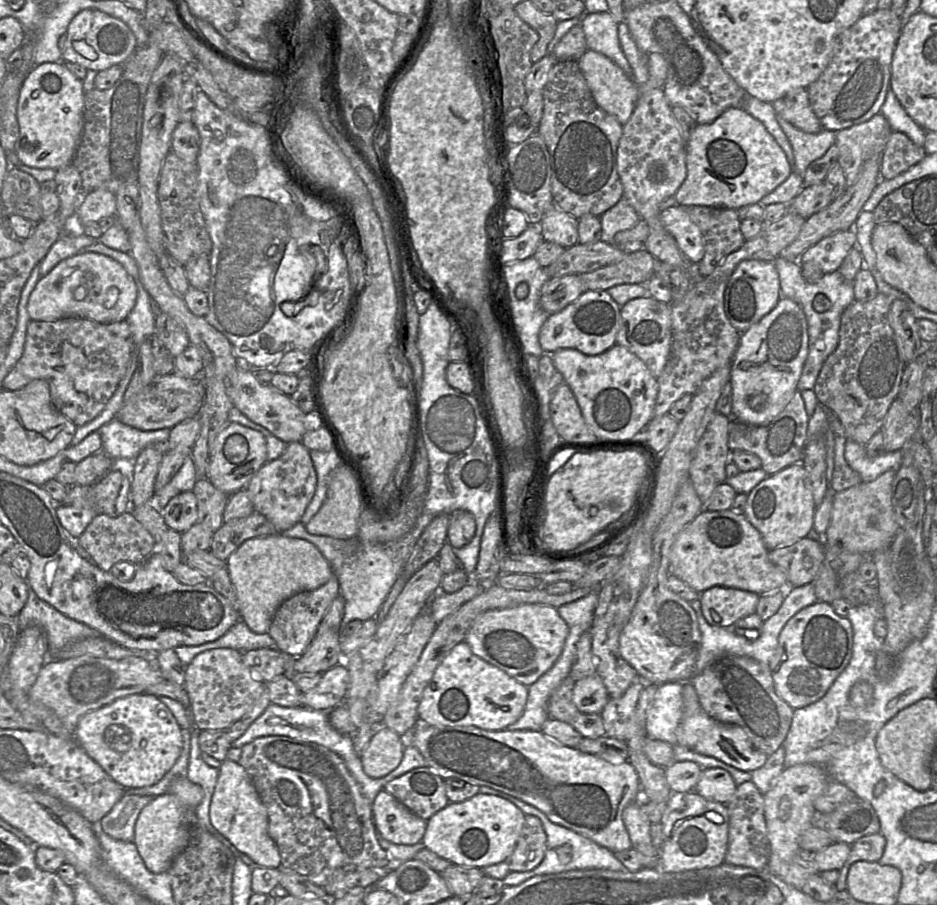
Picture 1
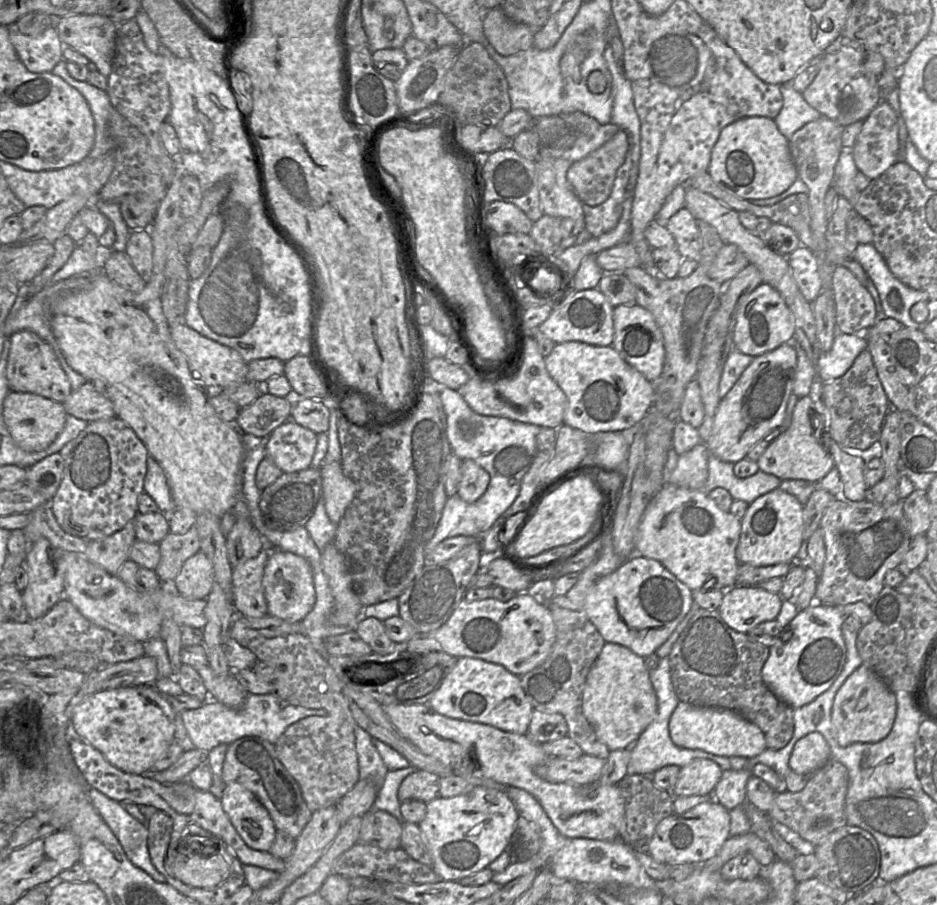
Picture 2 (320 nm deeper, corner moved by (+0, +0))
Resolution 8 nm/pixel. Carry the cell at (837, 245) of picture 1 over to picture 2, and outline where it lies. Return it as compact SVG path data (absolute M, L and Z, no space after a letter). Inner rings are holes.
M807 247L798 248L787 257L795 283L811 305L822 291L818 257Z

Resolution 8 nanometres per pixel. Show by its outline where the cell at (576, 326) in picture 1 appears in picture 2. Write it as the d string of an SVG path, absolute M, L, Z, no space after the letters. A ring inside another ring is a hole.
M566 281L565 292L566 292L565 298L562 301L560 301L556 307L552 309L552 312L549 315L549 317L542 324L538 326L538 330L543 335L551 339L555 344L569 342L569 341L579 341L579 342L584 342L594 346L612 346L612 341L614 337L614 320L613 320L614 307L608 302L605 295L598 288L581 290L576 292L567 291L567 281Z

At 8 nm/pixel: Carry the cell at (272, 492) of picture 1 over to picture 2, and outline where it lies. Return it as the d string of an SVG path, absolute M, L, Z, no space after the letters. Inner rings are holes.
M288 420L265 439L266 457L283 473L307 469L316 450L317 436L313 431Z

